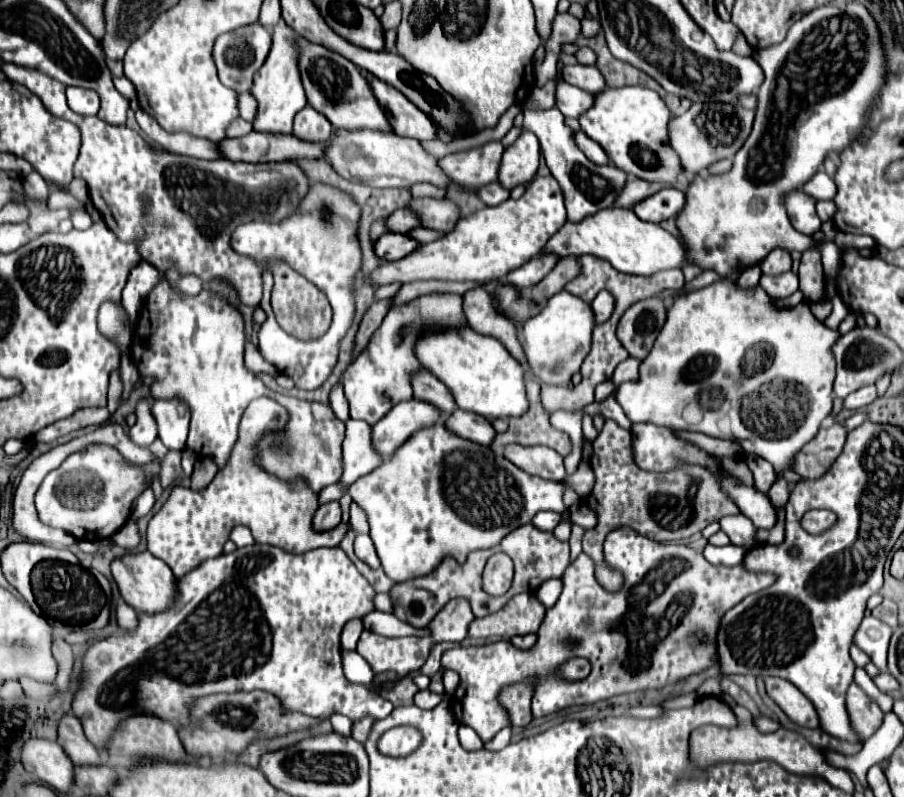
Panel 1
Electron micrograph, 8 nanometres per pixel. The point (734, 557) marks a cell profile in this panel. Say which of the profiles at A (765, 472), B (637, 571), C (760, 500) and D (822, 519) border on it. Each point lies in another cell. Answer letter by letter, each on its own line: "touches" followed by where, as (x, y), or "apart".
A: apart
B: touches (713, 563)
C: apart
D: apart

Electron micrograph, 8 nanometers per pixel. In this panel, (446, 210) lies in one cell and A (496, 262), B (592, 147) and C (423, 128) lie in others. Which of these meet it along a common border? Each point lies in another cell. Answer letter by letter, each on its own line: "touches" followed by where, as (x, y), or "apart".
A: touches (453, 229)
B: apart
C: apart

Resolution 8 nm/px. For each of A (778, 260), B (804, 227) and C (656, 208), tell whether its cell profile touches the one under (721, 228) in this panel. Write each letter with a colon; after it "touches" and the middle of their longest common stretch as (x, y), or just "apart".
A: touches (772, 249)
B: touches (789, 217)
C: touches (684, 203)

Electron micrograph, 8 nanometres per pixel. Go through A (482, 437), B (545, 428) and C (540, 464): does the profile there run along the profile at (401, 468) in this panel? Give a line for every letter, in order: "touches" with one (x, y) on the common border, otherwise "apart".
A: touches (462, 437)
B: touches (495, 452)
C: touches (531, 473)

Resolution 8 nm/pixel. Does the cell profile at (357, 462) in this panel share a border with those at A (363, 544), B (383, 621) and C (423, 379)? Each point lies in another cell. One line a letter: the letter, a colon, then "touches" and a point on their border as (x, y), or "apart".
A: apart
B: apart
C: apart

